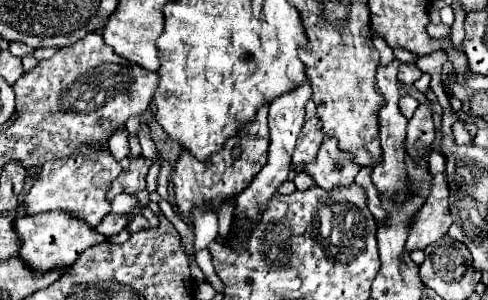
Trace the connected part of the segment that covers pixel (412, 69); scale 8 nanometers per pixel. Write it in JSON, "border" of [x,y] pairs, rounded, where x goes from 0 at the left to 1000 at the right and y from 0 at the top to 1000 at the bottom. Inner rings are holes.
{"border":[[[820,213],[820,240],[816,240],[816,267],[824,280],[848,280],[857,260],[865,253],[865,233],[848,213]]]}

